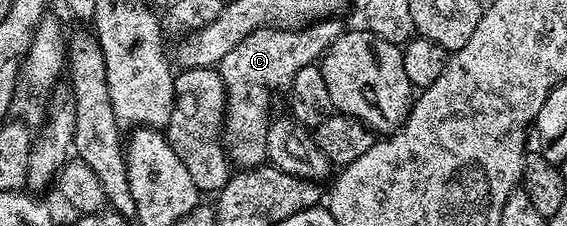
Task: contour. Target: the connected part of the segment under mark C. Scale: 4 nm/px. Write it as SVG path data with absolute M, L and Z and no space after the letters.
M339 17L323 18L303 30L279 30L273 26L262 28L246 40L239 42L232 51L222 56L219 72L226 91L224 100L224 129L222 141L228 161L236 168L251 168L265 165L266 132L272 110L272 93L275 90L287 91L294 76L302 68L319 63L324 52L329 50L345 33L346 26Z

